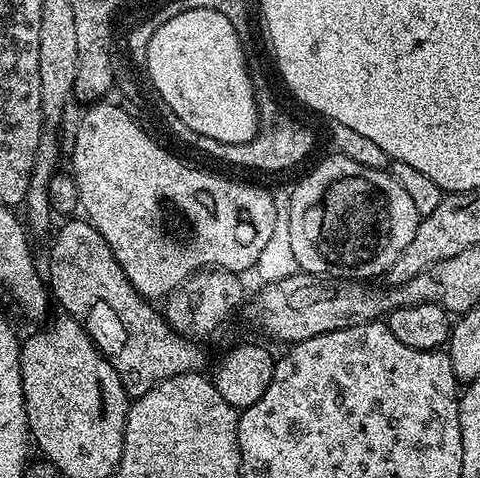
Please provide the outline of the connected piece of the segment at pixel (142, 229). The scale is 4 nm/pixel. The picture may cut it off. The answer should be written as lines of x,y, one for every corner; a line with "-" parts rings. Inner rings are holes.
99,100
82,111
76,143
69,149
79,206
87,213
84,214
86,221
97,228
105,244
109,244
135,291
148,300
163,300
199,270
250,271
269,241
273,220
277,220
274,193
186,166
165,147
158,146
147,133
146,129
132,125
129,116
121,112
114,101

